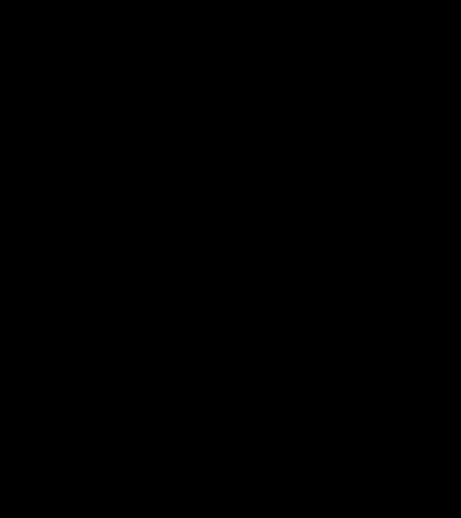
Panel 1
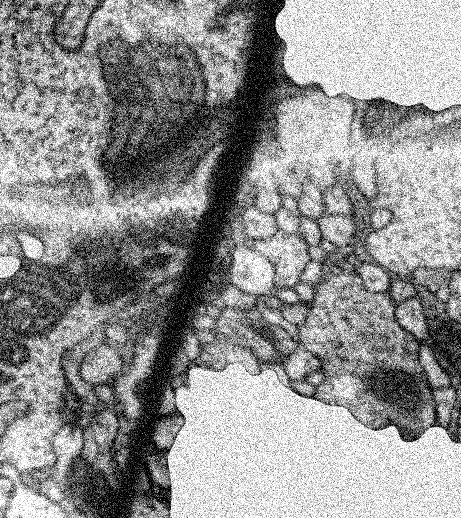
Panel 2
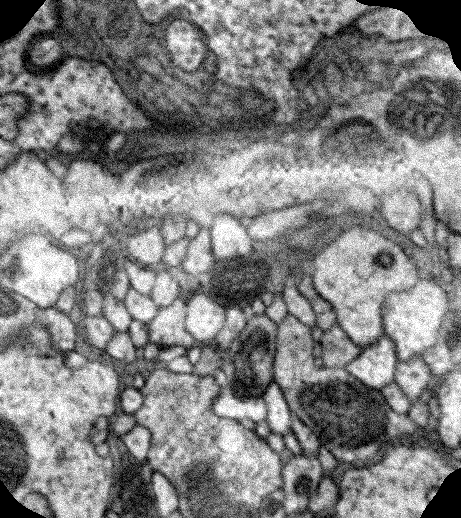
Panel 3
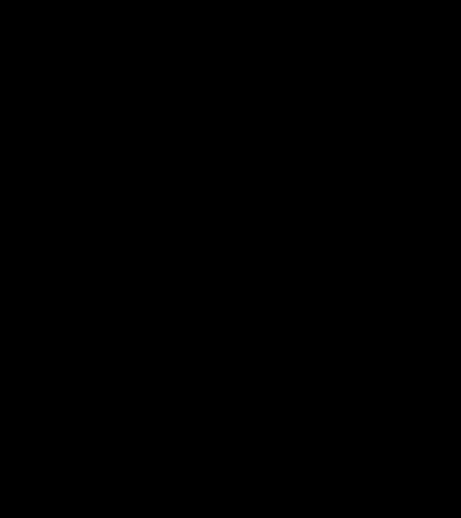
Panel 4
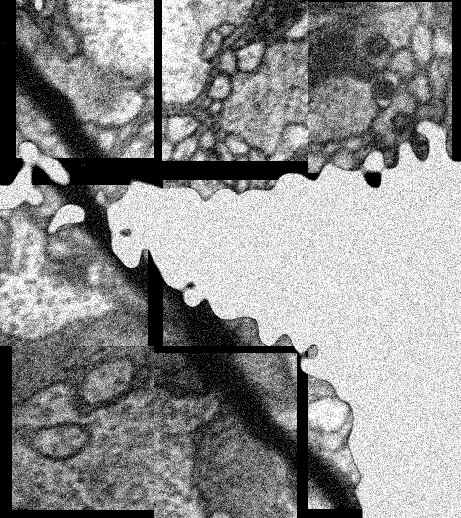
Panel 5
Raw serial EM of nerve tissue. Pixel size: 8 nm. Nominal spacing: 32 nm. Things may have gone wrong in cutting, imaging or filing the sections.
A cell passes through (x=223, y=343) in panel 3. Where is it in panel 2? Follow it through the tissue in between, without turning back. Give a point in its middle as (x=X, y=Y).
(x=232, y=296)

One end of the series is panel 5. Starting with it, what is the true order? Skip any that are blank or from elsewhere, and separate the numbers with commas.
5, 3, 2

